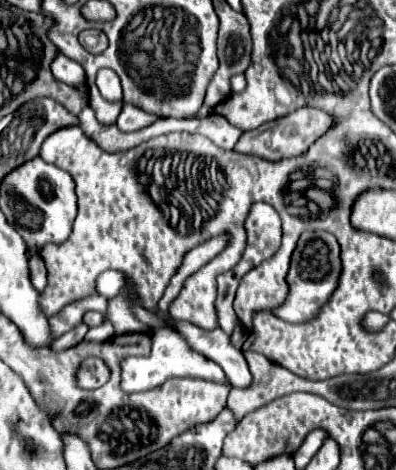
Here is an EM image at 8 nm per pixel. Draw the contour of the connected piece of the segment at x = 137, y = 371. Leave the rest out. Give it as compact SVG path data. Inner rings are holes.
M154 328L150 334L152 341L151 357L138 359L140 356L128 356L122 360L120 386L123 391L133 393L152 389L171 377L204 378L204 380L214 380L214 382L226 382L222 368L206 356L192 350L186 344L186 340L178 332L174 332L172 328Z

